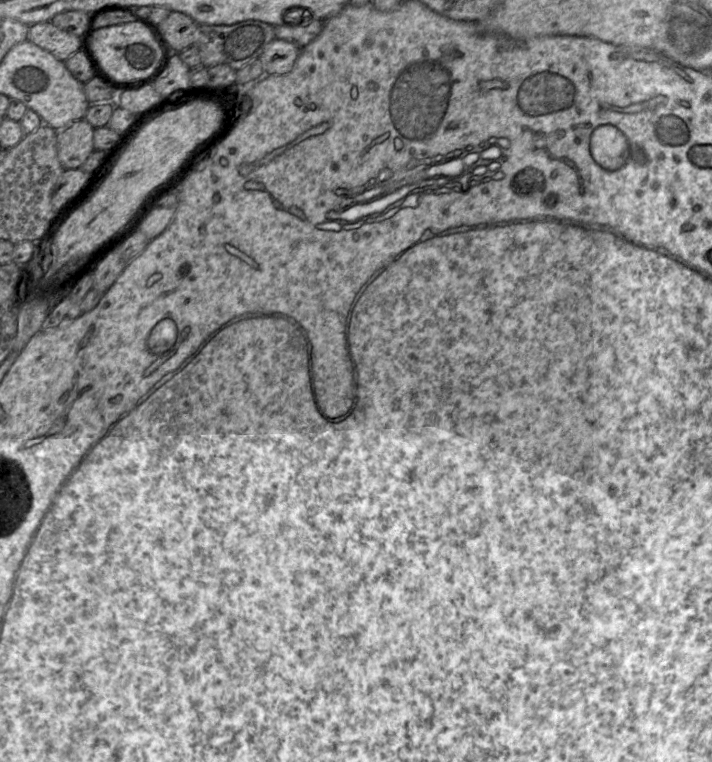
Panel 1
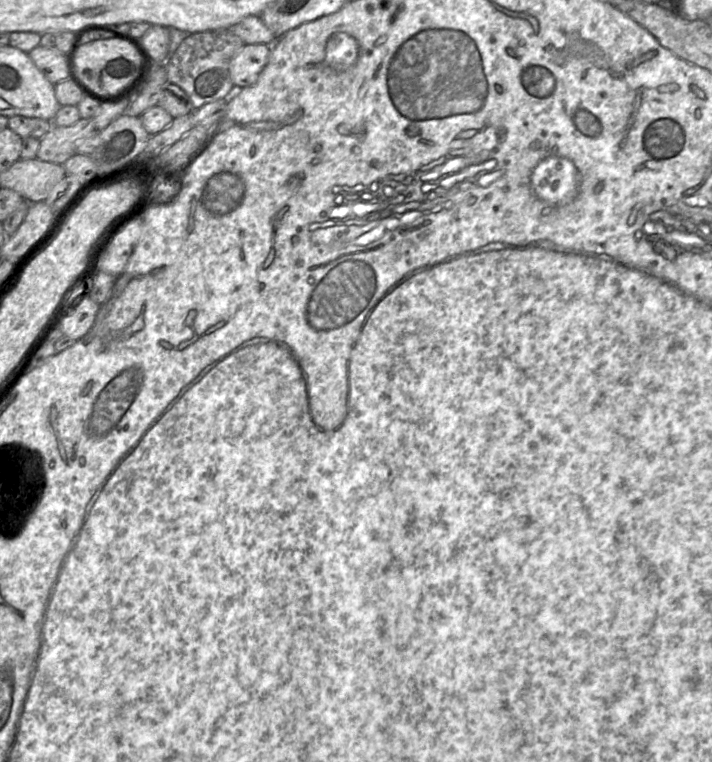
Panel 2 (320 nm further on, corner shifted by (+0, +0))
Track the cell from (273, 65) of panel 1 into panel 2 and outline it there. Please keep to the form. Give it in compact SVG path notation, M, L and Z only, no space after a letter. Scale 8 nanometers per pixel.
M244 44L231 58L229 73L236 88L244 88L256 83L267 64L271 46L267 44Z

